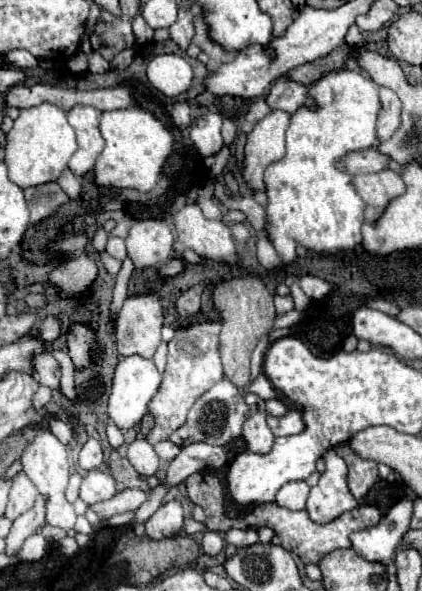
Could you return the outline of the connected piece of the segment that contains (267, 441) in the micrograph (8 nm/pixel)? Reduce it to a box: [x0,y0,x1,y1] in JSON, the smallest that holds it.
[243,393,275,453]

